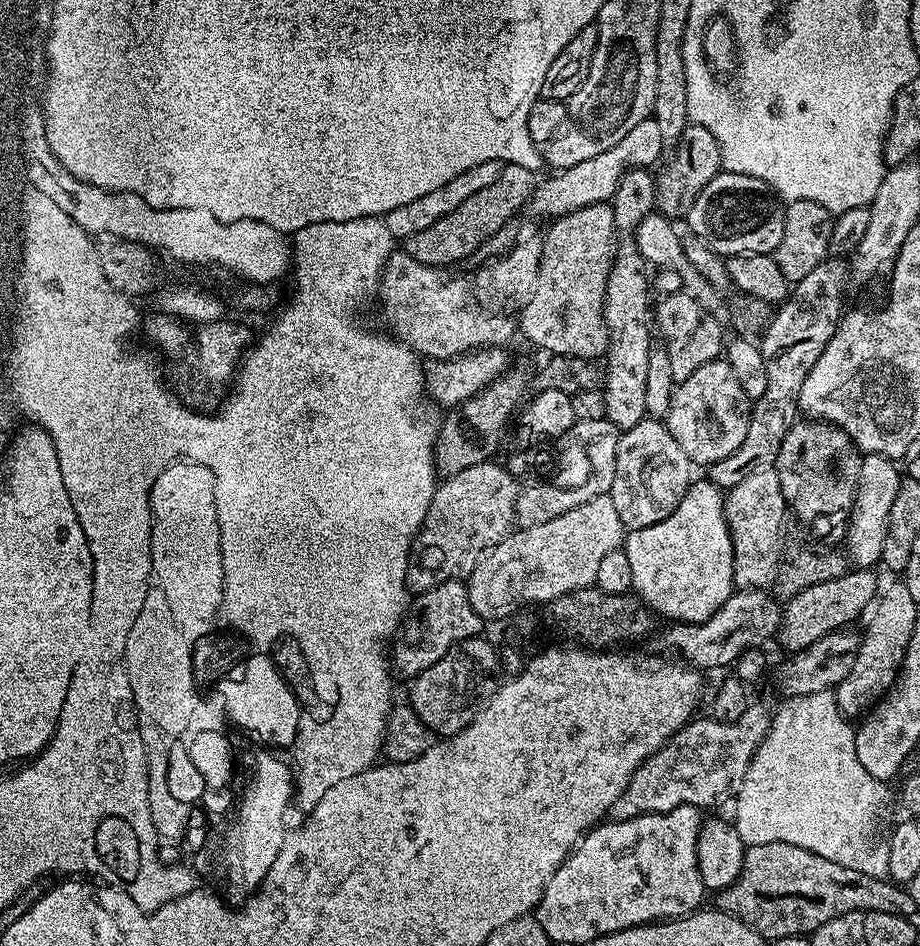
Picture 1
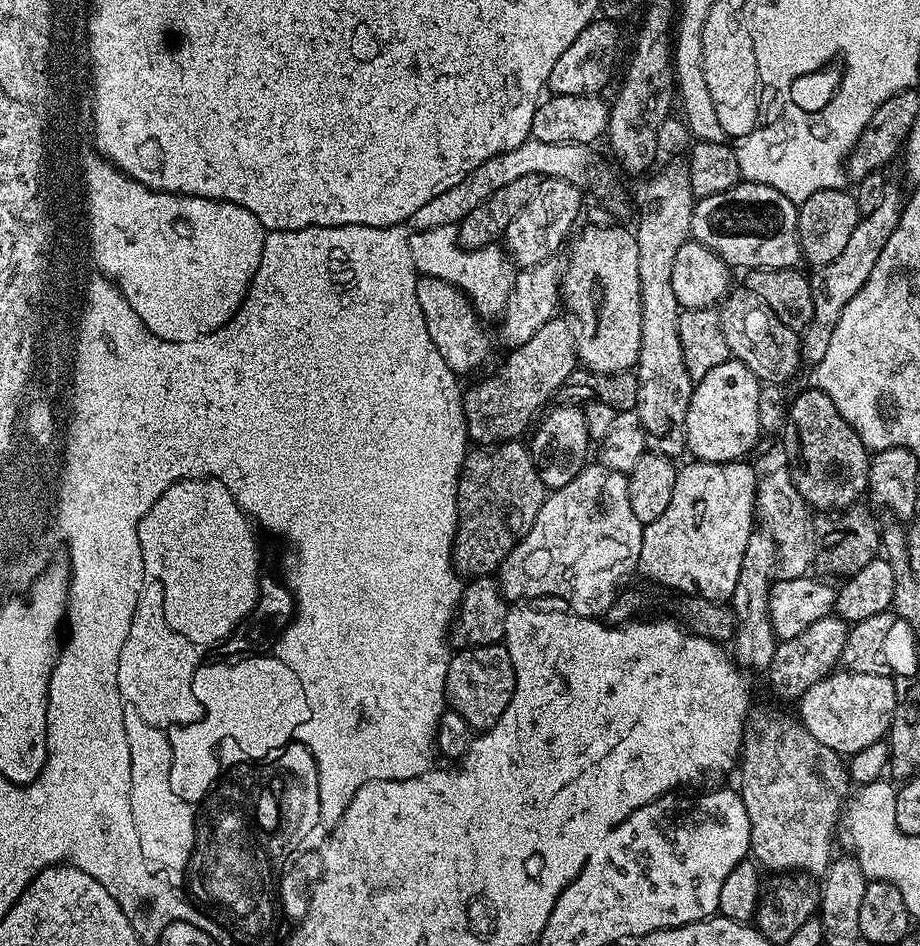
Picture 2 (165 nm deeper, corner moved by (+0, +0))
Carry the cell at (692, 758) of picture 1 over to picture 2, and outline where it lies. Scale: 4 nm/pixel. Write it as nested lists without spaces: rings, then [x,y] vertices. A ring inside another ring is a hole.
[[[829,614],[818,618],[814,626],[806,626],[802,634],[797,634],[789,640],[779,641],[774,650],[774,658],[766,669],[766,676],[773,688],[782,696],[794,695],[795,697],[810,690],[819,680],[835,673],[840,664],[842,650],[846,646],[849,627],[847,620],[841,620],[839,616]]]

